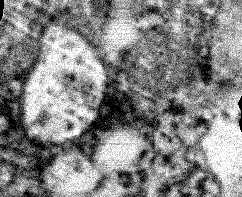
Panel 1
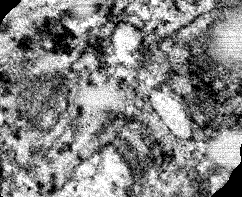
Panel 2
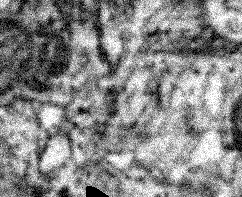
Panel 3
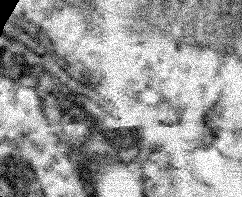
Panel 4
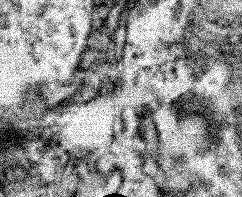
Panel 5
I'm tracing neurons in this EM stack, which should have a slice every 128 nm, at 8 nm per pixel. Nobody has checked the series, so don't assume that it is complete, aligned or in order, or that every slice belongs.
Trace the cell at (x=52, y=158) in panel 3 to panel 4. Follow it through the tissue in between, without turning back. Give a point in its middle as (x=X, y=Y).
(x=212, y=166)

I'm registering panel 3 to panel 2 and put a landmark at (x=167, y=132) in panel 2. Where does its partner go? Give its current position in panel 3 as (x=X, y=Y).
(x=91, y=2)

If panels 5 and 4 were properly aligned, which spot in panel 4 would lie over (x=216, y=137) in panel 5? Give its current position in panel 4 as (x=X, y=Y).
(x=212, y=67)

